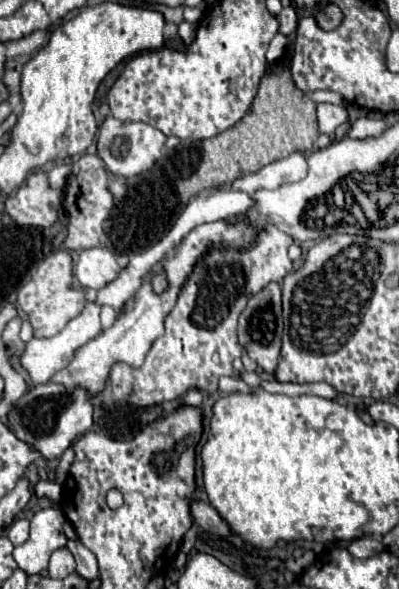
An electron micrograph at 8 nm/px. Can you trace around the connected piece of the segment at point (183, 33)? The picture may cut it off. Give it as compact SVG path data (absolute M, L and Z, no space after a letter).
M183 21L183 23L179 25L179 37L183 39L185 45L189 45L189 43L195 39L195 29L197 29L195 23L187 23L187 21Z

